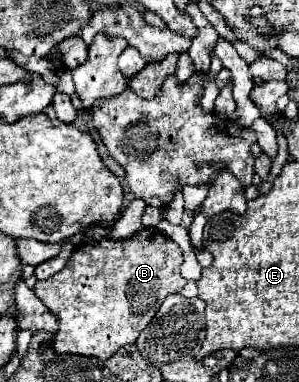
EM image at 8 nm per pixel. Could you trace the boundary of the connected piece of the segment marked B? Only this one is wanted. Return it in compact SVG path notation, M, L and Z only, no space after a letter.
M157 229L105 243L101 247L103 253L97 255L92 242L80 245L59 273L37 281L33 287L35 295L57 313L59 329L53 337L57 353L111 357L119 347L135 343L163 299L171 293L181 293L187 283L179 273L179 265L183 263L179 245Z

